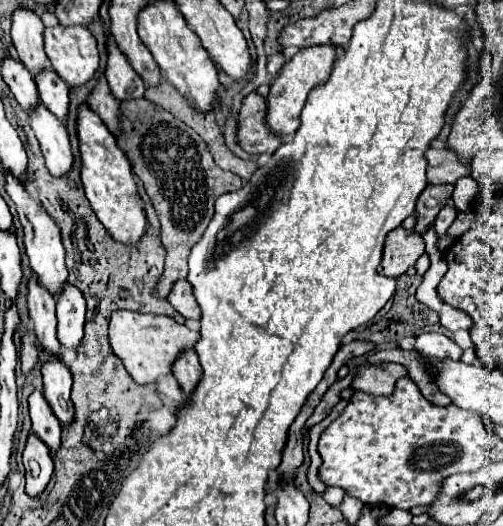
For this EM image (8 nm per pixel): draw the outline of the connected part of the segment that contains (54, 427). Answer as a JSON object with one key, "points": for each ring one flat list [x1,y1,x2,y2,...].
{"points":[[34,391,28,397,30,403,30,417,32,417,32,431,38,435,38,439,50,449,54,455,60,449,60,421,52,415,50,405,44,401,42,391]]}

